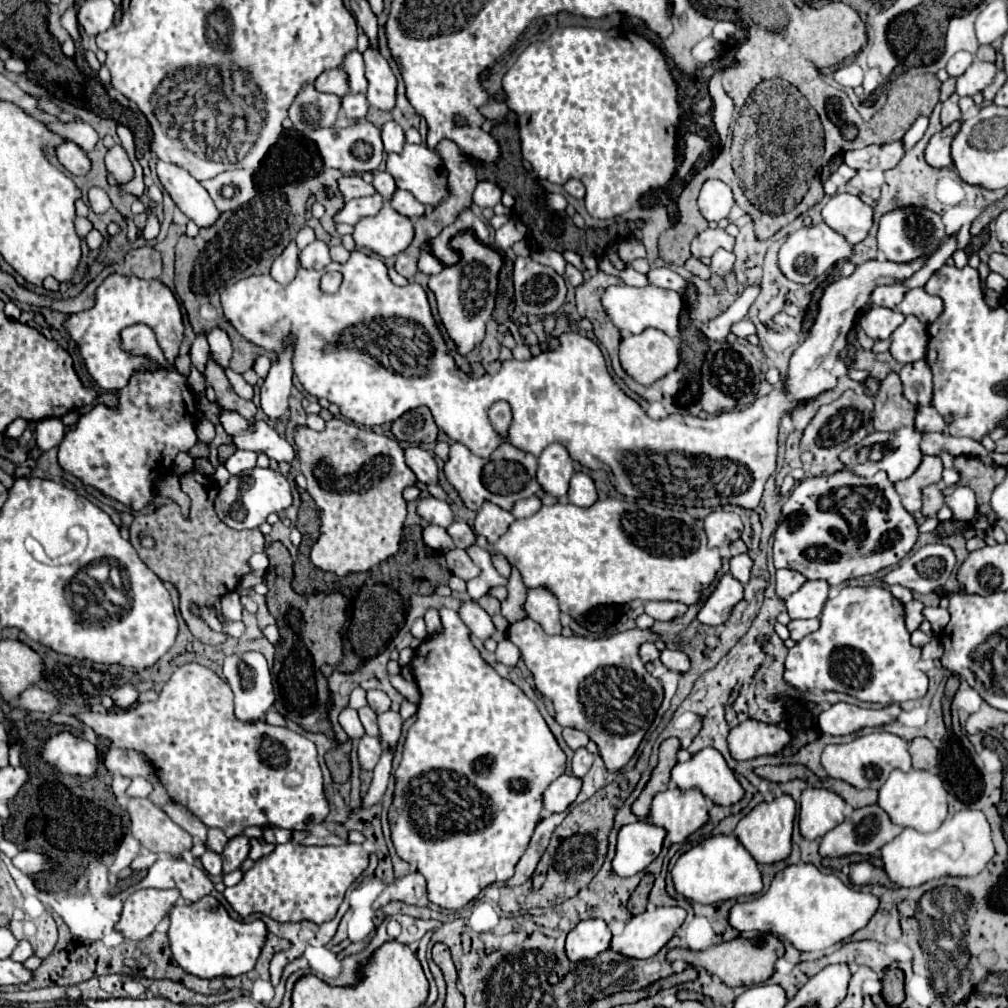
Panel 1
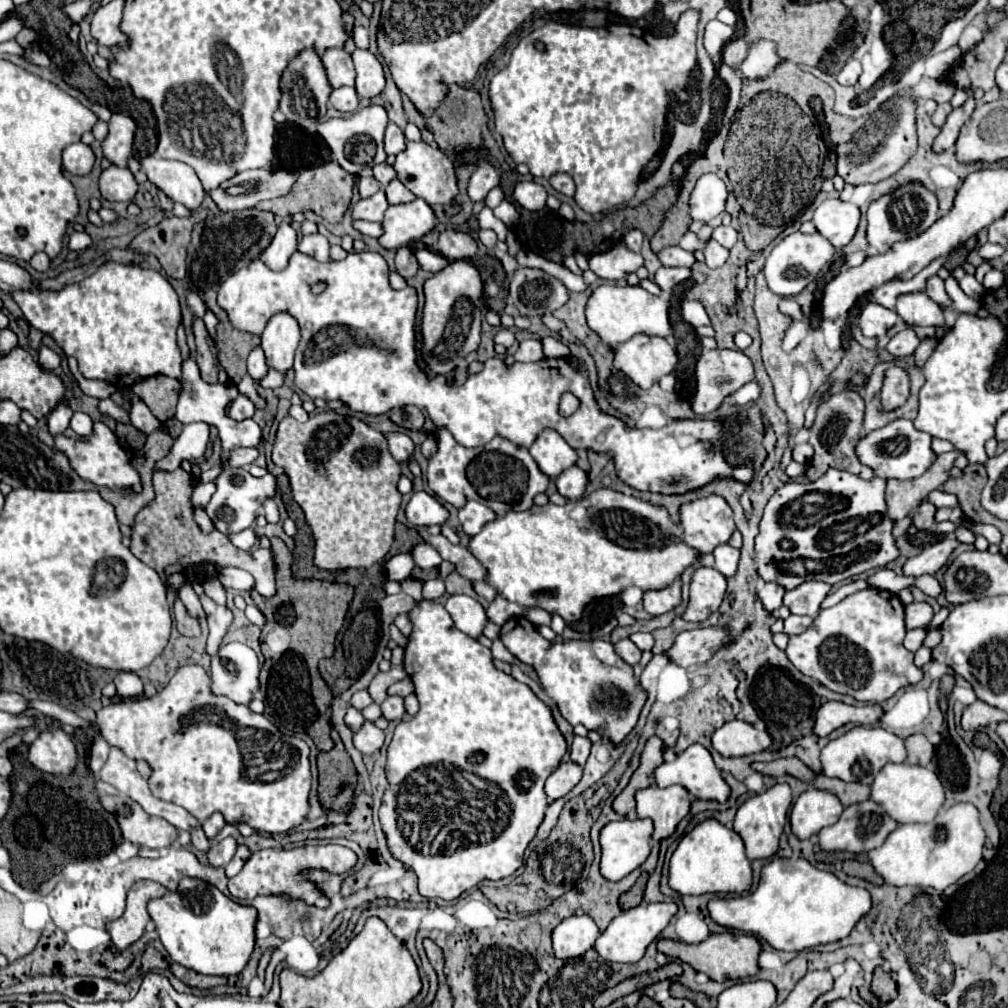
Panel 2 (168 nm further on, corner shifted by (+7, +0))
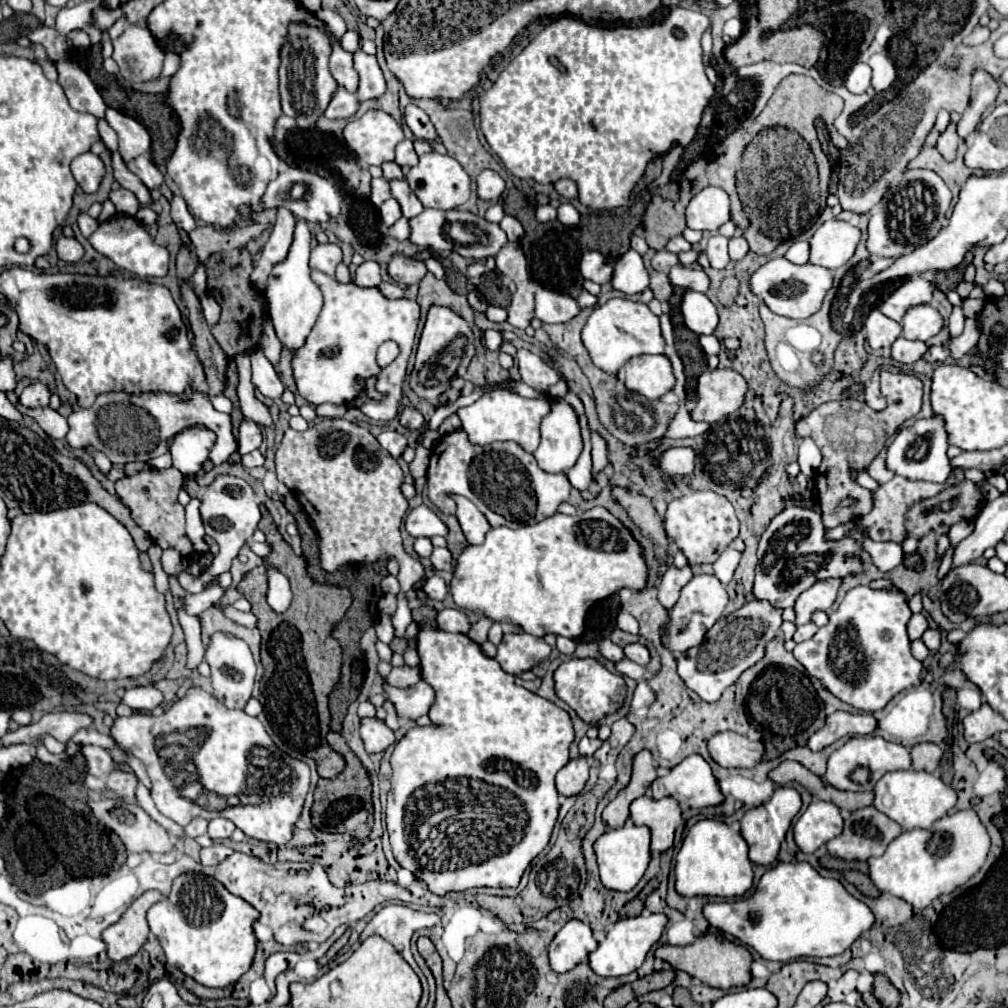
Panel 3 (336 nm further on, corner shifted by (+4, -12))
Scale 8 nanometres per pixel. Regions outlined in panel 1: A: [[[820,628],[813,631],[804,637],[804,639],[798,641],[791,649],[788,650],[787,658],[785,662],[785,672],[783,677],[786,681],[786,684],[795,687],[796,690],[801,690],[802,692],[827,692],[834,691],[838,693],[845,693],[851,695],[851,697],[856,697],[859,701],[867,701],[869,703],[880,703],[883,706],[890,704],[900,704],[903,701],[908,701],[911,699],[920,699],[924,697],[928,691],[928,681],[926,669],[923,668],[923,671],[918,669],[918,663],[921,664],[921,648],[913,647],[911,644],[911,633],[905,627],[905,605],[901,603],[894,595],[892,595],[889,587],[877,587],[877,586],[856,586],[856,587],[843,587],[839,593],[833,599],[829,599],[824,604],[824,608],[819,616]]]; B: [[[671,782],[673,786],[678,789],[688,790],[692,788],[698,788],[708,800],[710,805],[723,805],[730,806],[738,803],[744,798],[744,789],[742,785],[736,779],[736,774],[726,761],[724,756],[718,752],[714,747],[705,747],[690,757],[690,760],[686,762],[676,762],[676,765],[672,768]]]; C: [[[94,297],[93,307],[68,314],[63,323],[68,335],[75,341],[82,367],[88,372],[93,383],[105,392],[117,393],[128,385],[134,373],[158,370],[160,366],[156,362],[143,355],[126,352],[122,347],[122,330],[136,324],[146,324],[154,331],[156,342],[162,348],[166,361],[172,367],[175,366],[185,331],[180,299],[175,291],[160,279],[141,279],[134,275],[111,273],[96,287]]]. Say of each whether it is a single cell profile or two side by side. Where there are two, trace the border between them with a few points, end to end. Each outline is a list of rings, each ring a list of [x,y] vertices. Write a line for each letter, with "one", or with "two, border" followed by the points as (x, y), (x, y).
A: one
B: one
C: one

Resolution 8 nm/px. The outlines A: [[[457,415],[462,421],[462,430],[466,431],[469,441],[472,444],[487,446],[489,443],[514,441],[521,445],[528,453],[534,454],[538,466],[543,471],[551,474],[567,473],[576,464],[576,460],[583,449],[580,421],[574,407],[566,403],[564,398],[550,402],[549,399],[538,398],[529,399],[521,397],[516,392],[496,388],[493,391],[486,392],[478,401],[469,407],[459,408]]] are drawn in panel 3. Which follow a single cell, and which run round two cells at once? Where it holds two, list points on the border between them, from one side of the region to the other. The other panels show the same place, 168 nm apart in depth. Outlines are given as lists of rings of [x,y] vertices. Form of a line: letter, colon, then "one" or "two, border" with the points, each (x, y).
A: two, border (551, 402), (548, 412), (540, 421), (540, 438), (538, 445), (533, 451), (534, 453)

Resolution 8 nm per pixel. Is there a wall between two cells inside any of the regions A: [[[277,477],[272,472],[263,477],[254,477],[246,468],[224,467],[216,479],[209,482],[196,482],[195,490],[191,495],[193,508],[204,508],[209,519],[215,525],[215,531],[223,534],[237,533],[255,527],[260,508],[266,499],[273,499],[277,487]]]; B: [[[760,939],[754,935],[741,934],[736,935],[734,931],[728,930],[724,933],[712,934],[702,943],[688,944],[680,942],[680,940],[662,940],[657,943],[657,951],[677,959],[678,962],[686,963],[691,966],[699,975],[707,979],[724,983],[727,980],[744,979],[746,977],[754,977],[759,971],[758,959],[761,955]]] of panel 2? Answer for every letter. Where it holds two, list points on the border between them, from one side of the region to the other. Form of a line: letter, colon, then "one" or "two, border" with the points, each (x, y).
A: two, border (214, 480), (215, 490), (204, 505), (204, 508)
B: one

